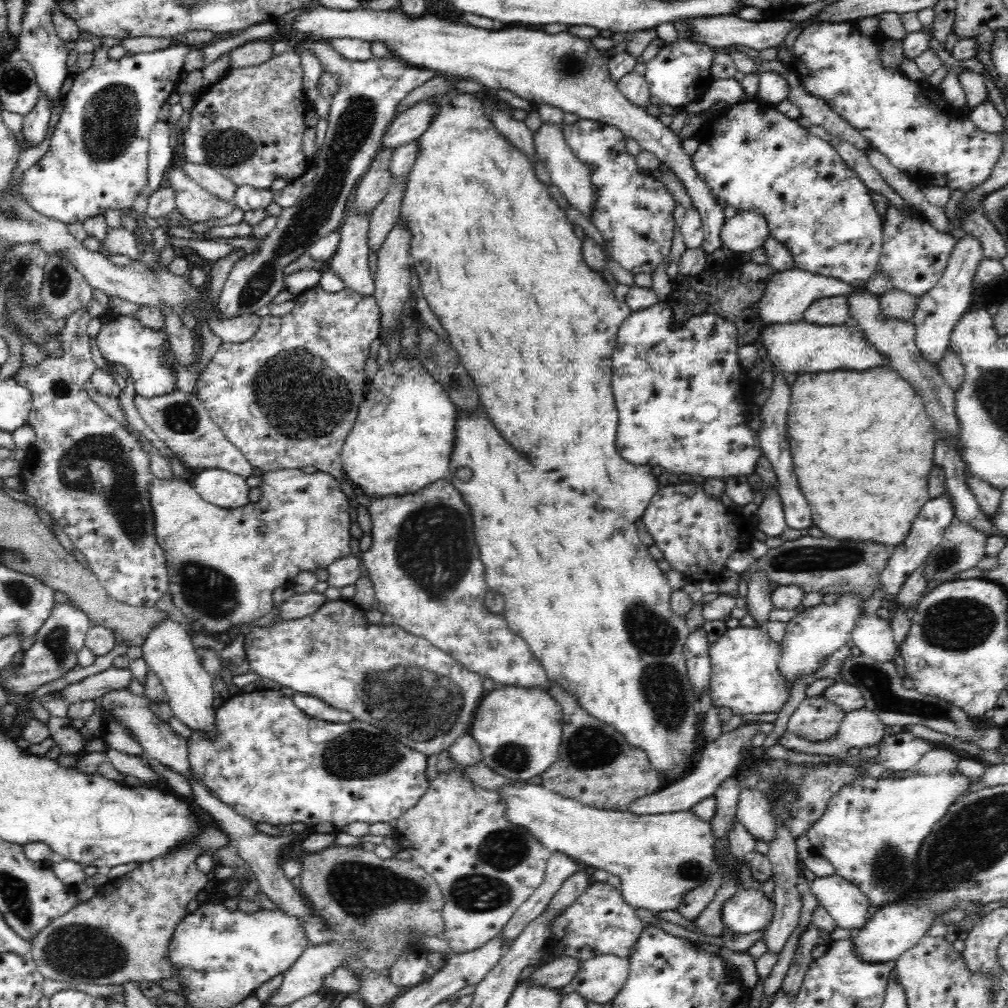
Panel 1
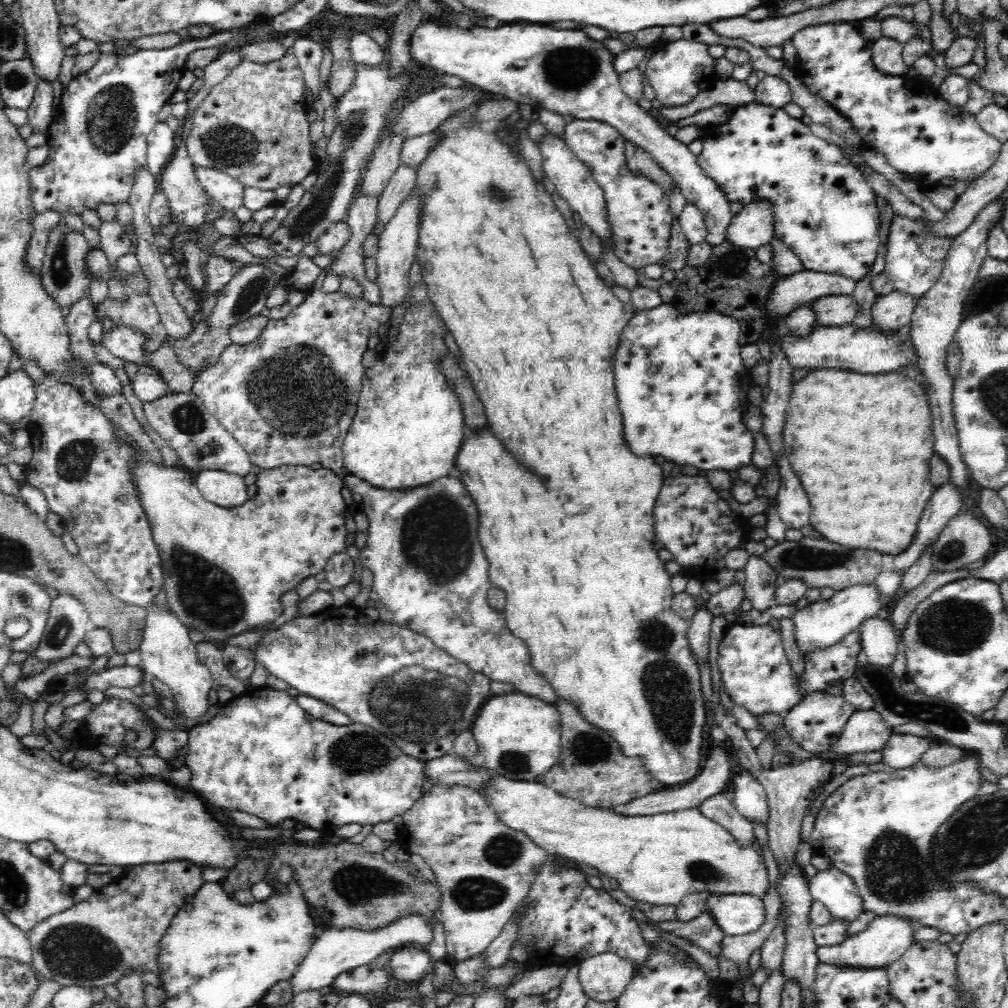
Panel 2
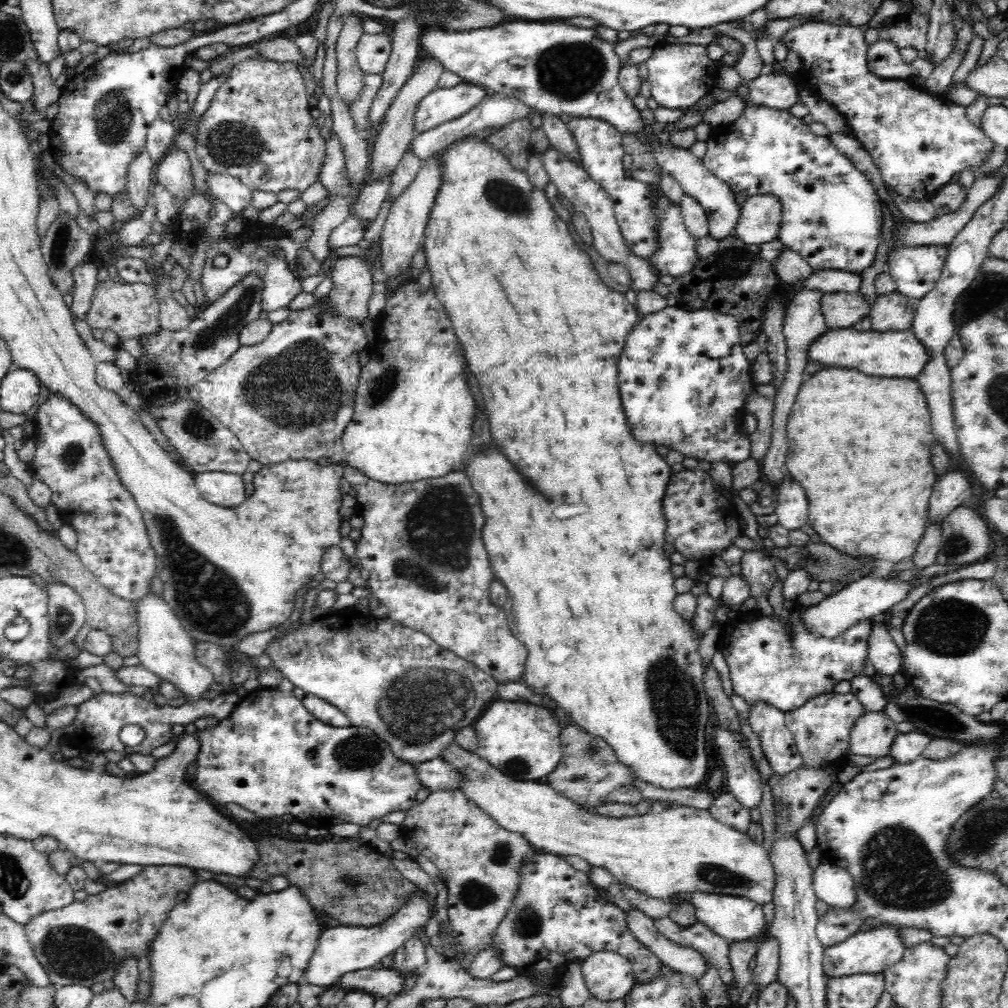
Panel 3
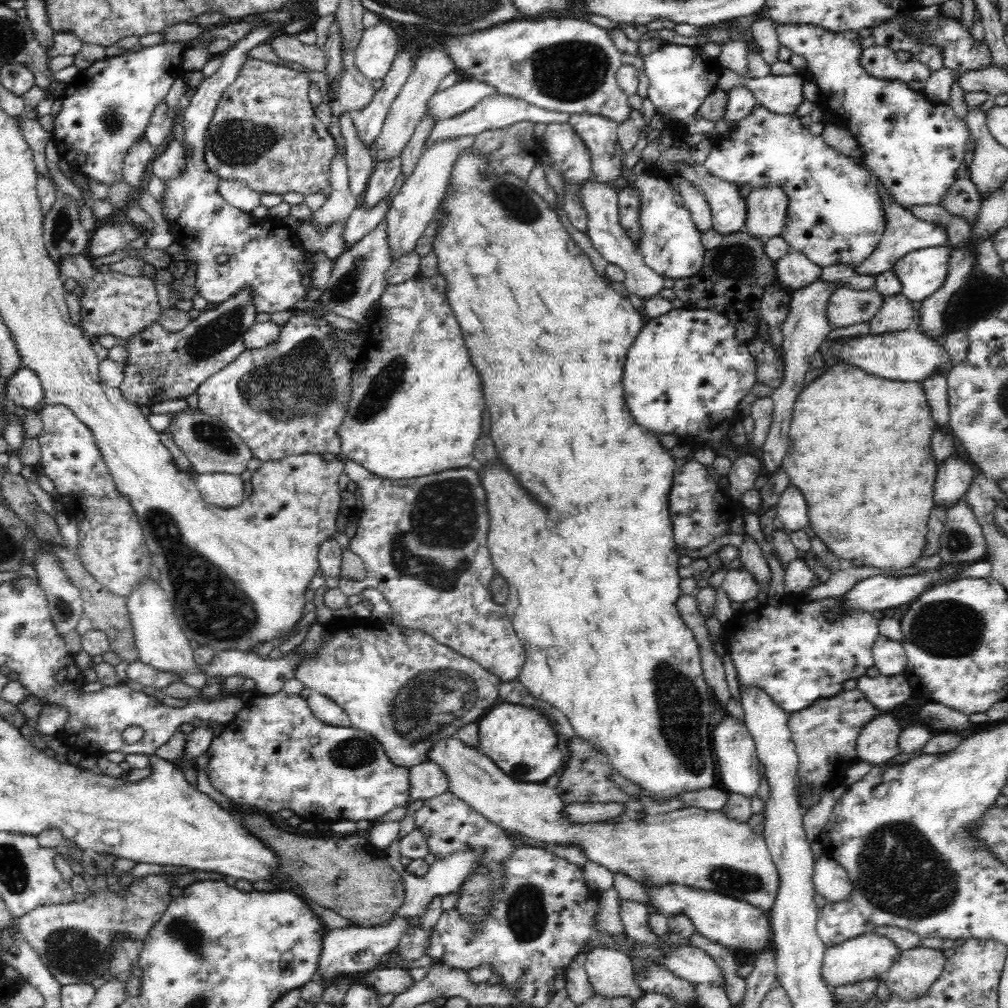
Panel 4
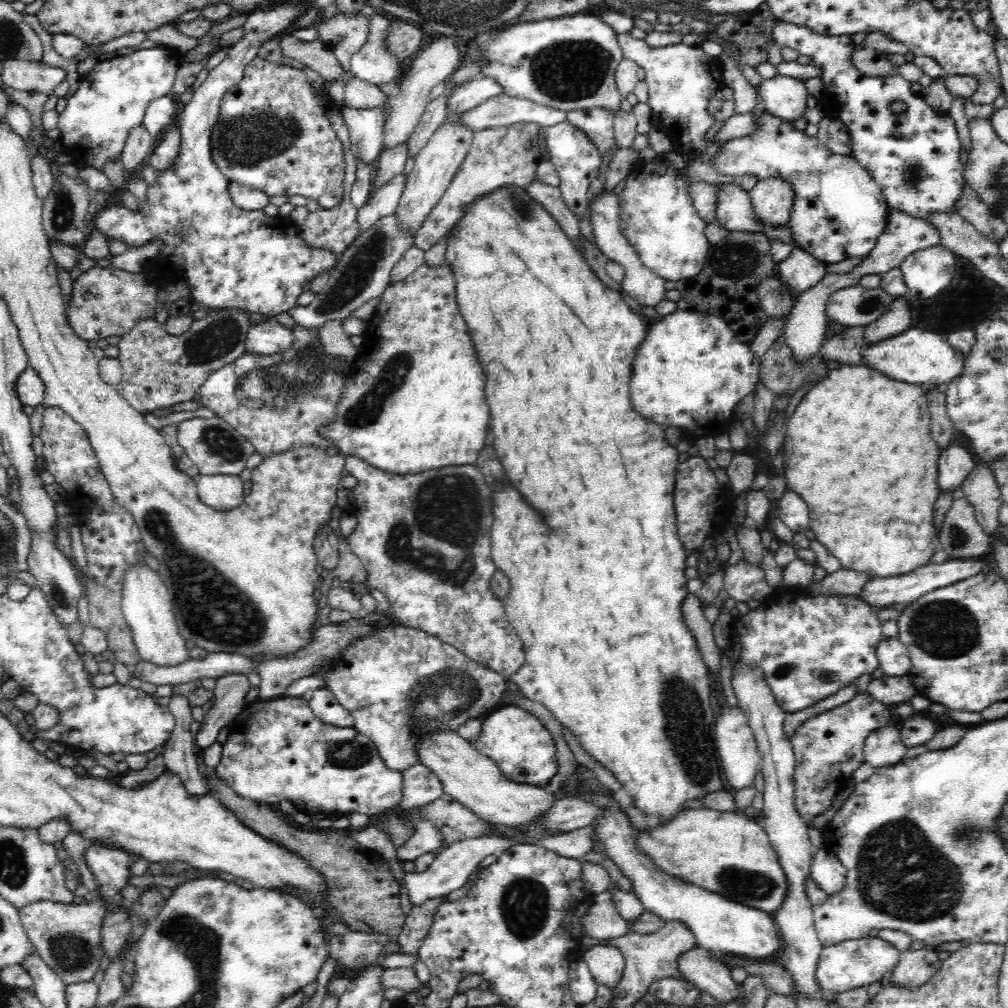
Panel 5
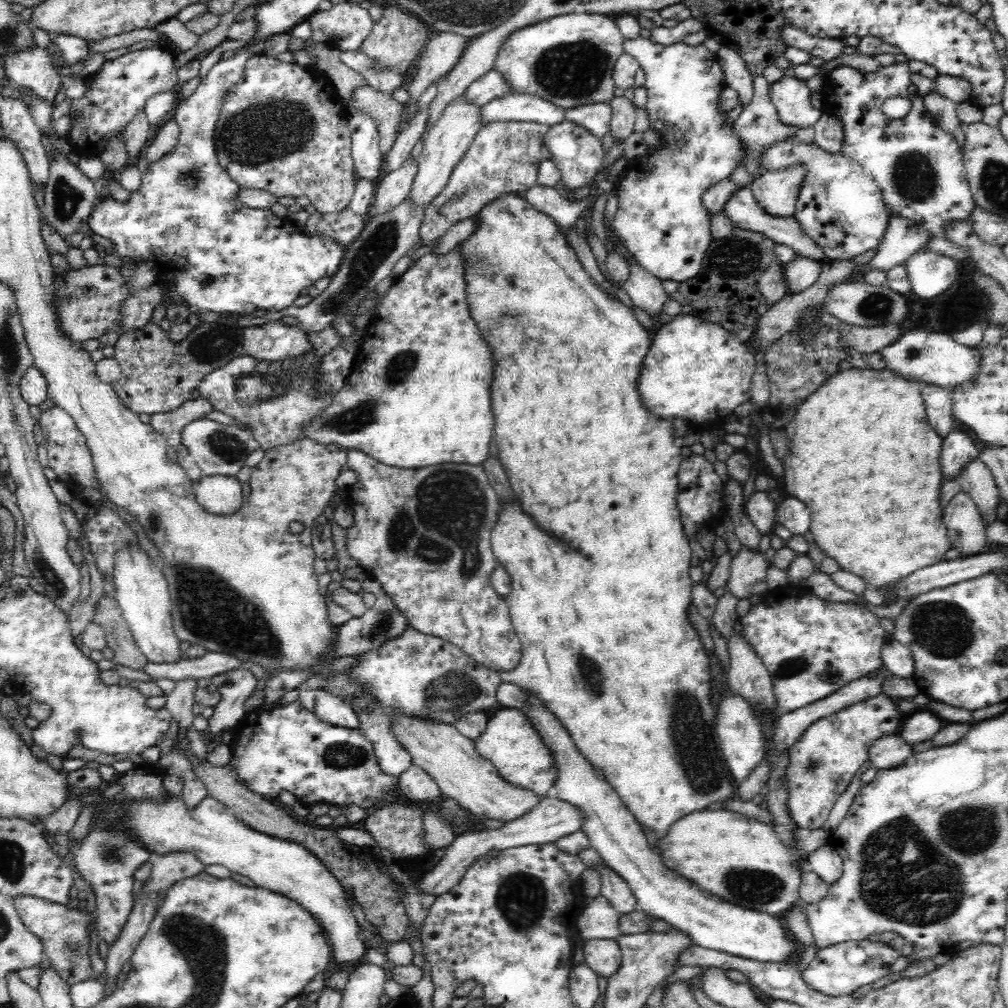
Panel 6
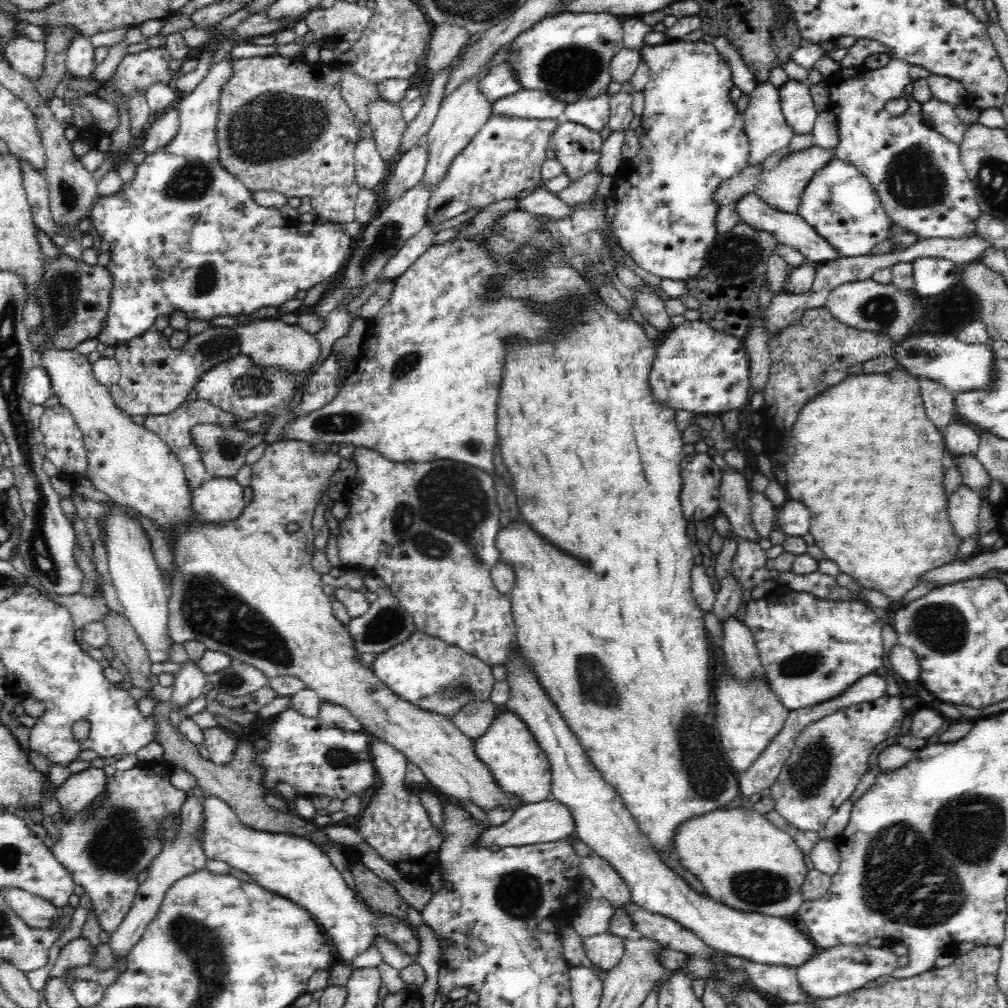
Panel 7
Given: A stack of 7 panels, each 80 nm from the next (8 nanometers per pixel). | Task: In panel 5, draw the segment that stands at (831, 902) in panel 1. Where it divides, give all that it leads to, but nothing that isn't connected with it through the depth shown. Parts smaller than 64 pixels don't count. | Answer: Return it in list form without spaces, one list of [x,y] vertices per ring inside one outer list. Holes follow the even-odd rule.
[[[820,848],[812,857],[810,878],[828,897],[841,891],[846,877],[847,870],[828,849]]]

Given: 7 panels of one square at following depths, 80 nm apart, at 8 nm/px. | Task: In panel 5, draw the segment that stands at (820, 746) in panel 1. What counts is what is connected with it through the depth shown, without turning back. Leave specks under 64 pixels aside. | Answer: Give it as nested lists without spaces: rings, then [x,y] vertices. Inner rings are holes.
[[[893,720],[886,726],[872,730],[863,747],[863,762],[868,762],[874,768],[890,766],[903,760],[907,749],[901,741],[899,722]]]

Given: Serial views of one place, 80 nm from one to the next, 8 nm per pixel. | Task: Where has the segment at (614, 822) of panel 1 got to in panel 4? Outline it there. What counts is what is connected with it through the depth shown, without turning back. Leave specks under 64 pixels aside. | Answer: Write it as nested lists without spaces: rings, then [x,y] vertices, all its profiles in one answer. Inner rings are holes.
[[[457,736],[442,739],[434,746],[428,760],[434,762],[446,773],[449,792],[477,810],[504,830],[532,839],[542,845],[578,847],[588,861],[606,867],[614,874],[622,873],[646,887],[678,885],[691,889],[709,890],[727,897],[738,898],[770,912],[776,892],[778,892],[778,871],[772,862],[765,837],[752,833],[748,823],[738,823],[728,819],[720,811],[702,810],[694,806],[683,807],[666,813],[646,815],[629,821],[569,822],[565,814],[567,805],[554,788],[545,783],[520,782],[506,776],[490,758],[480,754],[475,748],[464,745]]]

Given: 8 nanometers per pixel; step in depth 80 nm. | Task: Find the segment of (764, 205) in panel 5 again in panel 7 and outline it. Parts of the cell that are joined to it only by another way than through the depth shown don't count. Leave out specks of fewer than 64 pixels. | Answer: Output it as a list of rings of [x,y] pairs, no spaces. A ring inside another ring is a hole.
[[[812,146],[804,150],[797,150],[787,159],[780,161],[776,168],[764,172],[762,178],[754,186],[754,194],[758,195],[762,202],[766,202],[772,209],[786,214],[798,212],[798,206],[802,192],[806,184],[812,178],[812,174],[828,164],[828,160],[834,157],[834,151]]]

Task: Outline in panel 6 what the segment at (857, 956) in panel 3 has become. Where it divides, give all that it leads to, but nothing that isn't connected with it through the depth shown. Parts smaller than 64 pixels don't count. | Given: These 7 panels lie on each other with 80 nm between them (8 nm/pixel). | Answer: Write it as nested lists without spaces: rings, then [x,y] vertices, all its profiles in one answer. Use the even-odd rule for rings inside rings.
[[[864,939],[841,942],[840,944],[833,944],[823,949],[819,948],[814,962],[808,966],[806,972],[802,972],[801,977],[808,987],[812,987],[812,989],[826,996],[840,997],[852,995],[854,990],[862,986],[871,986],[880,978],[889,975],[890,967],[900,956],[902,956],[901,952],[879,940],[872,942],[869,939]],[[852,946],[862,946],[864,948],[866,952],[864,964],[852,966],[846,959],[847,952]]]

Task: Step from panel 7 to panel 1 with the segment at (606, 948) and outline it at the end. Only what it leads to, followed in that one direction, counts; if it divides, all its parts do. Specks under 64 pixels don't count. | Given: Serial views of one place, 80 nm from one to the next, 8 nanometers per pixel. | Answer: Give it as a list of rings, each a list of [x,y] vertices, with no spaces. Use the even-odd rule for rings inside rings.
[[[604,954],[580,961],[578,974],[559,991],[562,995],[580,994],[587,1002],[607,1004],[624,987],[628,972],[628,958]]]

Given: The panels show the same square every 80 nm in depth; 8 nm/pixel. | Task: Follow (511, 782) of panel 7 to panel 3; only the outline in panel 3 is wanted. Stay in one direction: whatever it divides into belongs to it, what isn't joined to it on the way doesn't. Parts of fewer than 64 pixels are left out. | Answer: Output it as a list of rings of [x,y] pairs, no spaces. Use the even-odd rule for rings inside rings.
[[[496,698],[489,703],[472,724],[476,733],[477,755],[486,760],[492,767],[511,779],[519,781],[538,781],[550,774],[562,757],[561,728],[559,720],[552,709],[526,700],[506,700]]]

